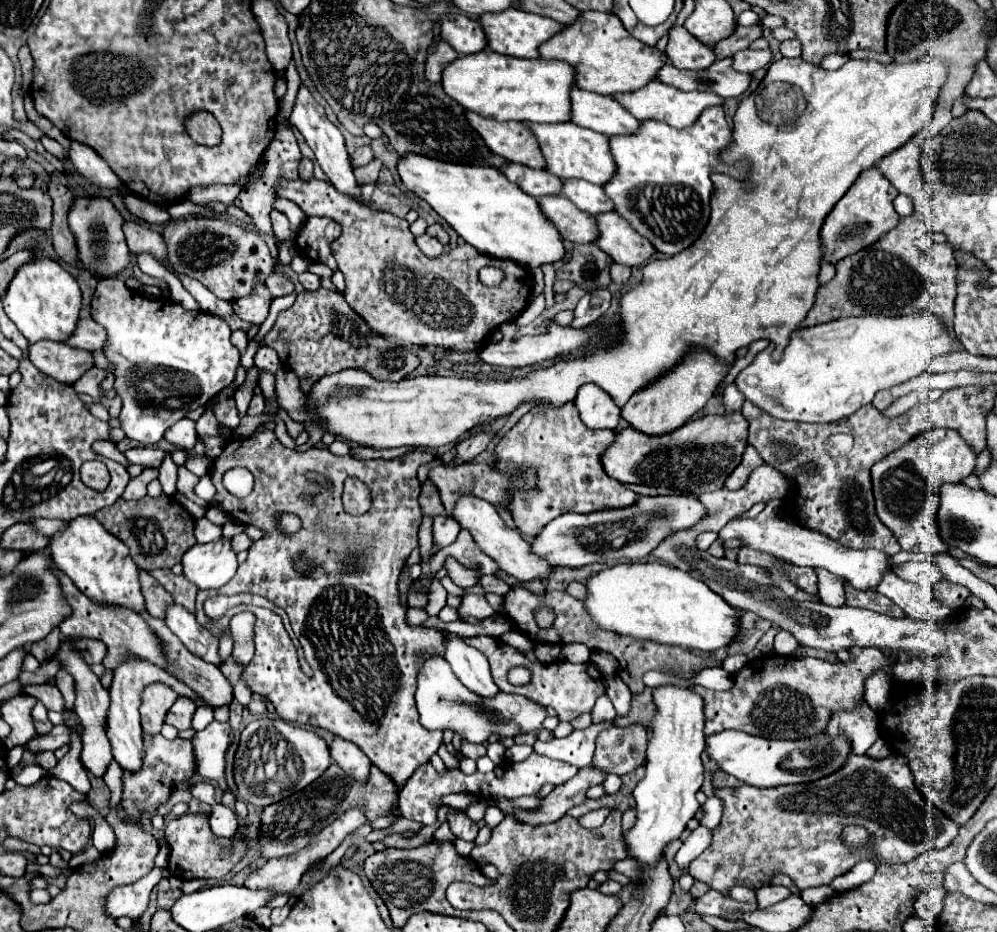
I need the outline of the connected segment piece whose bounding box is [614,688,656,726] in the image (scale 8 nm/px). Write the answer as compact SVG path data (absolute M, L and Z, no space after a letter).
M644 688L644 692L640 694L632 694L632 706L630 712L626 716L618 716L614 720L614 724L618 726L628 726L634 722L640 722L644 726L650 726L650 720L654 716L656 708L652 704L652 688Z

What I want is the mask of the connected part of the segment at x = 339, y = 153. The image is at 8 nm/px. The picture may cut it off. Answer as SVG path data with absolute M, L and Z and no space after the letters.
M300 88L298 90L298 96L296 96L296 104L294 104L294 112L290 116L290 124L296 126L300 130L300 134L306 138L308 146L314 150L314 156L322 168L322 172L328 176L330 184L340 192L340 194L346 194L354 200L360 200L362 192L360 192L360 184L356 182L356 176L354 176L354 168L352 168L352 162L350 162L350 154L346 152L346 146L344 146L344 138L342 138L342 132L326 118L326 112L320 104L316 104L316 100L312 98L312 94L308 92L308 88Z

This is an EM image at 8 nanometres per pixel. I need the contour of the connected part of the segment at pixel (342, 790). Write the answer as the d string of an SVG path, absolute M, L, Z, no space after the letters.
M330 764L330 768L308 788L288 796L282 802L276 802L264 808L262 832L260 832L262 856L270 860L270 858L288 856L302 850L310 842L308 836L314 836L320 830L324 830L324 826L332 824L348 808L364 808L368 820L372 820L378 814L388 812L388 808L392 808L394 800L398 798L396 792L398 788L392 782L392 778L380 772L376 766L370 766L370 776L366 782L358 782L352 776L346 776L346 772L338 768L338 764Z

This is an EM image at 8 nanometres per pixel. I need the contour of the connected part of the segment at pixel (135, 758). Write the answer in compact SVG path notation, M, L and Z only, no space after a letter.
M128 658L124 660L116 670L114 670L114 680L110 686L110 710L108 710L108 730L106 736L110 738L112 744L112 752L114 752L114 760L120 764L120 768L124 772L138 772L142 768L142 758L144 758L144 744L142 744L142 726L140 726L140 716L138 716L138 708L140 708L140 694L142 690L152 684L152 682L162 682L168 684L172 690L178 692L178 696L196 700L196 704L204 704L204 700L200 700L200 696L184 686L180 680L174 680L172 674L168 674L166 670L144 662L144 660L136 660L136 658Z

